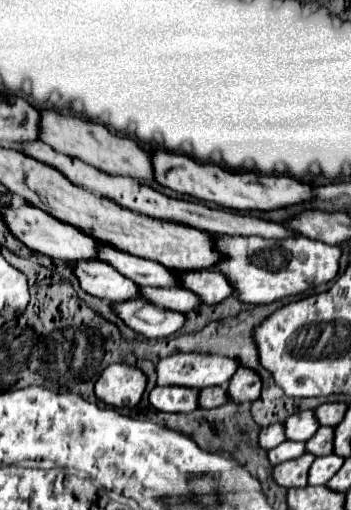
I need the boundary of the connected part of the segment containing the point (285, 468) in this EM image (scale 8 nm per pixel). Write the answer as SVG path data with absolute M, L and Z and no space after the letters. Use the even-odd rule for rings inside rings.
M303 454L295 460L281 462L273 468L271 478L283 488L305 488L307 486L307 472L309 472L309 466L313 460L315 460L315 456Z

